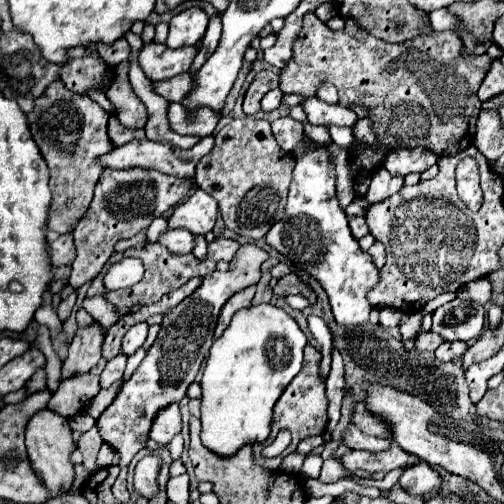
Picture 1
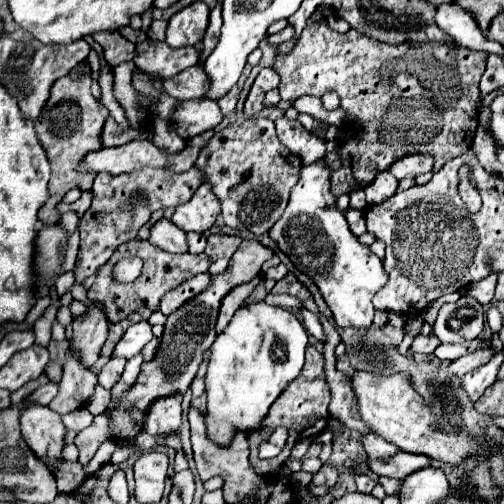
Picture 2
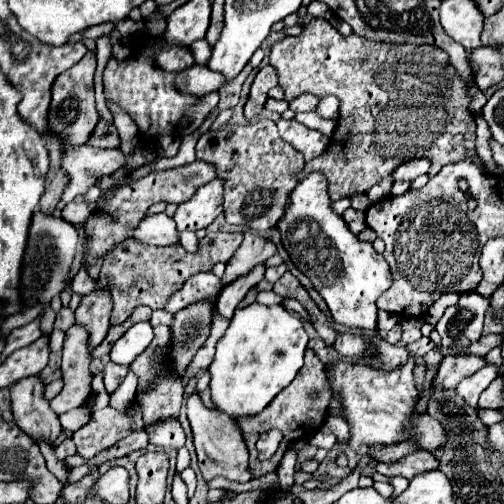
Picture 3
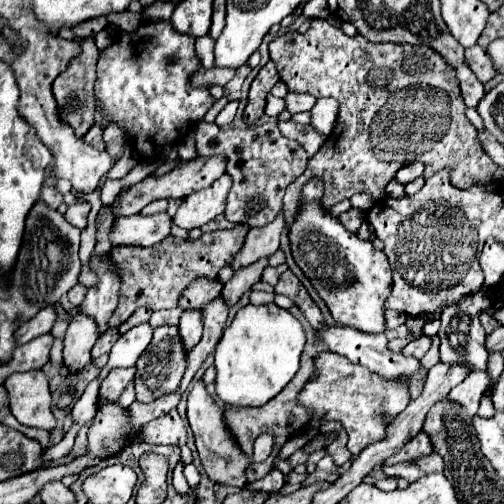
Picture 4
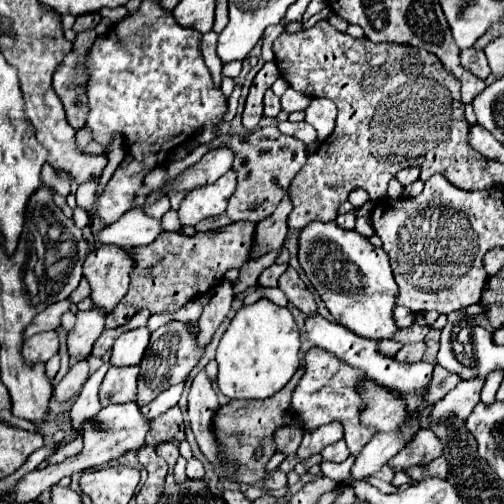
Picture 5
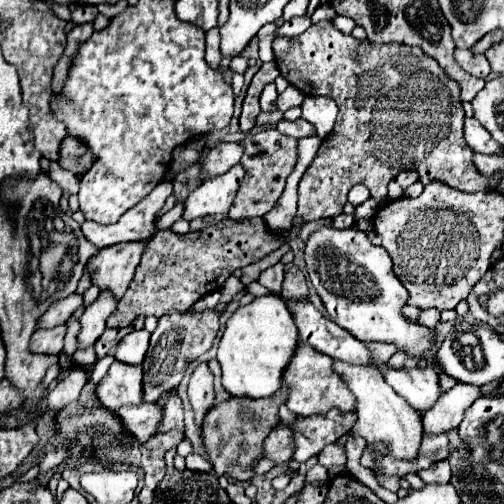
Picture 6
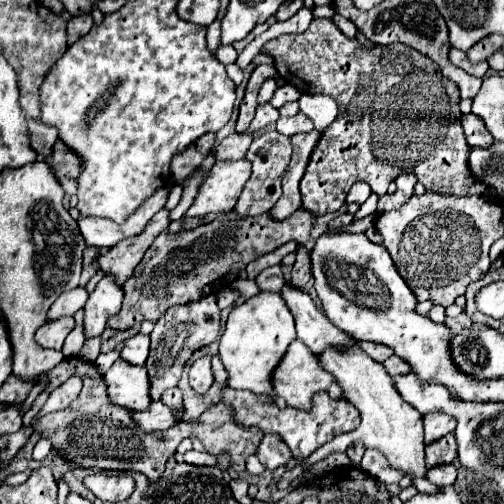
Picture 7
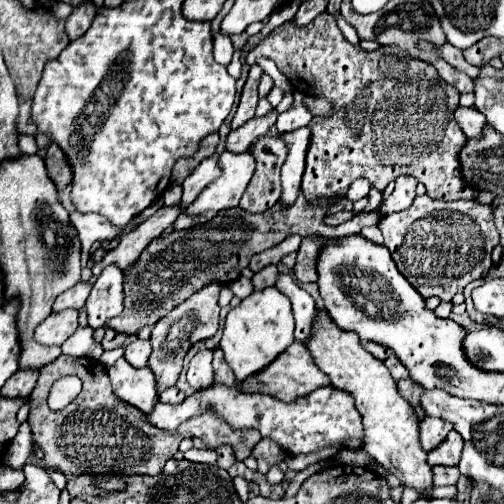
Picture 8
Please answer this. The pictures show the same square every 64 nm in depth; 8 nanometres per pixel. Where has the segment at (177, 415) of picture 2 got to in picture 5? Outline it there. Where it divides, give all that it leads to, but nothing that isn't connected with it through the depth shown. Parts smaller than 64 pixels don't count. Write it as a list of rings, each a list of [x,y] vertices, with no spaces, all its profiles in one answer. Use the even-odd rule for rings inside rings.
[[[168,322],[164,326],[160,326],[156,332],[152,332],[150,346],[146,348],[144,358],[138,366],[140,376],[138,376],[136,404],[148,404],[166,388],[182,382],[190,374],[190,370],[198,364],[200,356],[202,356],[202,350],[198,348],[196,336],[192,336],[192,332],[188,332],[184,322]]]

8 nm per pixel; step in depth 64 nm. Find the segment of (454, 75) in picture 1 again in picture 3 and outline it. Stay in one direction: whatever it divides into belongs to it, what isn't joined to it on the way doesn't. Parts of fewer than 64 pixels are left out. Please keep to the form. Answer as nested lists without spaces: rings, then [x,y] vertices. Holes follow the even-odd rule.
[[[312,18],[300,36],[290,36],[274,44],[270,64],[278,72],[286,102],[292,102],[304,93],[314,94],[320,99],[326,94],[336,94],[340,100],[340,120],[334,136],[330,138],[328,150],[324,156],[308,162],[302,172],[322,172],[330,182],[328,190],[334,202],[368,192],[376,182],[390,176],[396,164],[412,158],[428,158],[432,162],[428,176],[438,174],[444,164],[462,158],[472,158],[478,166],[482,166],[474,150],[476,122],[470,112],[468,86],[464,84],[466,80],[456,76],[456,68],[450,64],[448,54],[438,46],[372,42],[358,34],[342,36],[334,26],[330,26],[330,22]]]

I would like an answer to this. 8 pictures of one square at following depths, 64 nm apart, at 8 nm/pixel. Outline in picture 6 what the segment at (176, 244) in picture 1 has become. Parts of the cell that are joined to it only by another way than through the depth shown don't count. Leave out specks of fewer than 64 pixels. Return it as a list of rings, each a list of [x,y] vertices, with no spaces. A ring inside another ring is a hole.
[[[172,182],[158,184],[140,204],[126,212],[116,224],[102,226],[96,222],[84,222],[84,236],[98,248],[120,244],[120,242],[144,242],[156,234],[154,214],[162,208],[166,198],[172,194]]]

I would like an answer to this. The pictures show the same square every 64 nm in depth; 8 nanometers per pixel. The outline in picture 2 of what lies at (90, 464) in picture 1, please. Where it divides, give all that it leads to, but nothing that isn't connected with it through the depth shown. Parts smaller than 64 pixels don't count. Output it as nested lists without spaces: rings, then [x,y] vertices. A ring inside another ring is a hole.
[[[98,414],[92,426],[82,430],[75,438],[74,443],[79,450],[78,462],[88,464],[104,440],[108,440],[108,426],[104,424],[104,414]]]

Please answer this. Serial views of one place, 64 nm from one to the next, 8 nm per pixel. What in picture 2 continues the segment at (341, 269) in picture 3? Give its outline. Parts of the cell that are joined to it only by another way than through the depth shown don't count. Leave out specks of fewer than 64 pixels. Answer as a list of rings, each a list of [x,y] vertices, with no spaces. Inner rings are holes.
[[[324,160],[302,166],[300,180],[290,192],[284,216],[268,234],[290,260],[296,260],[298,270],[316,282],[338,326],[372,326],[372,296],[386,282],[384,266],[368,246],[362,246],[358,238],[352,236],[344,212],[338,212],[336,196],[330,190],[330,170]]]

